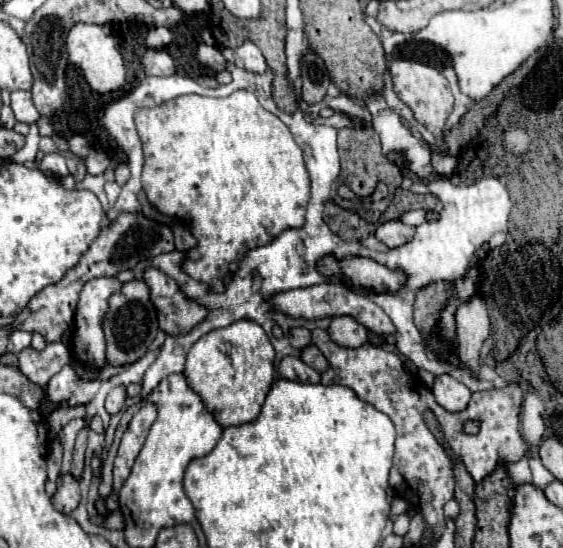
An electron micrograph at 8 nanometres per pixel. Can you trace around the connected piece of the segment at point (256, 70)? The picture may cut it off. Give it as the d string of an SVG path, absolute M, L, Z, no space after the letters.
M244 42L244 46L236 48L236 50L234 50L234 56L236 56L238 64L240 64L246 72L252 72L252 74L264 74L264 72L268 70L266 60L264 60L260 48L254 46L252 42Z

